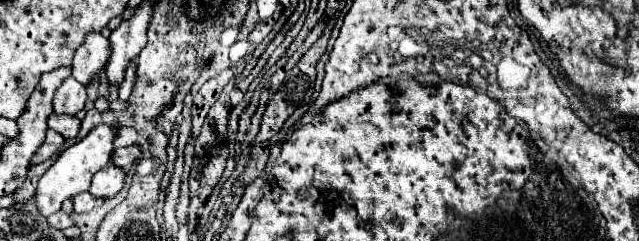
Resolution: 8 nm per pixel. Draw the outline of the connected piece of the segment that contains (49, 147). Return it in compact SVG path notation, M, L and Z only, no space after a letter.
M48 129L48 131L46 131L46 139L44 139L44 143L40 145L40 149L36 149L36 153L32 155L30 163L32 163L32 165L38 165L38 163L46 161L48 157L52 157L54 153L60 151L62 143L64 143L64 137L62 137L58 131Z

